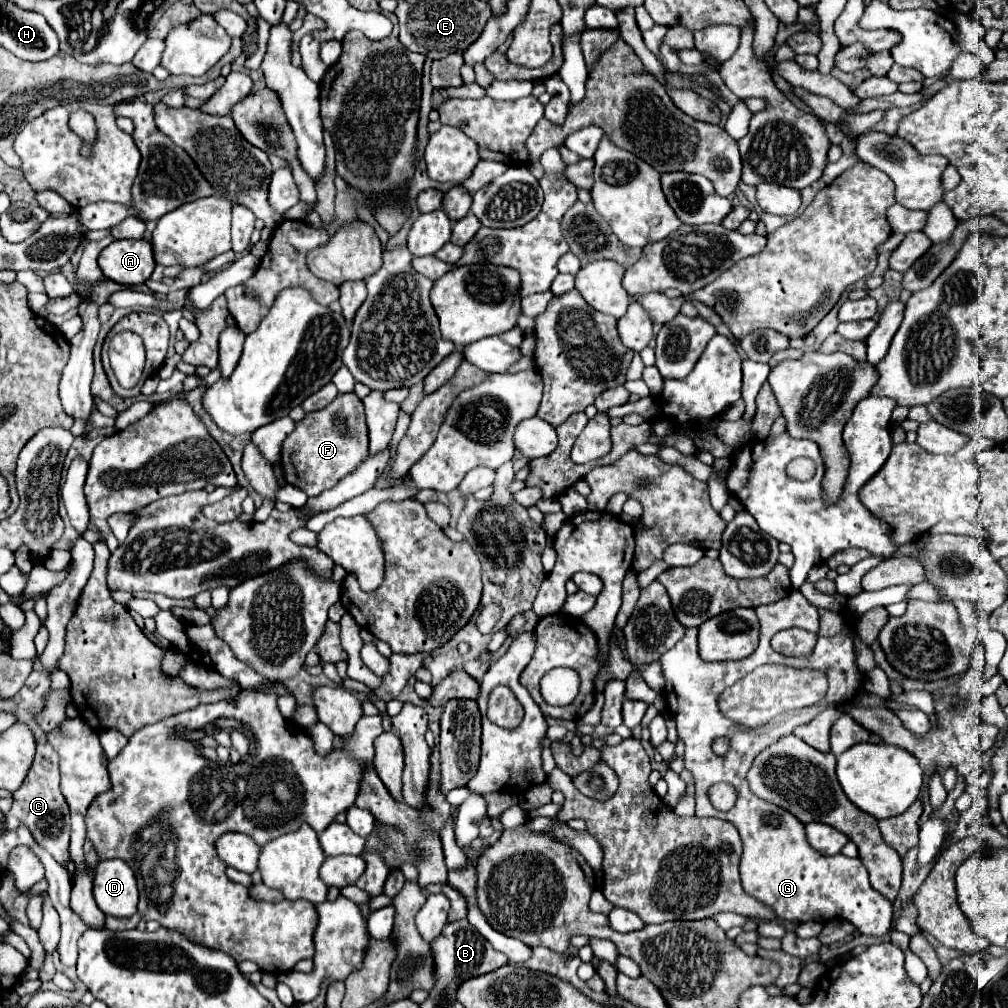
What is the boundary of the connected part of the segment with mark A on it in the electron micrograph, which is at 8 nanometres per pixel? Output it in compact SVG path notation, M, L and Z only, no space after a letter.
M144 239L110 243L106 249L102 249L98 265L106 279L120 285L140 285L152 275L156 267L152 245Z

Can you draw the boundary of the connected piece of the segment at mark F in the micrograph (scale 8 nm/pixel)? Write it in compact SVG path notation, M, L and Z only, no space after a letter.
M354 393L338 395L324 411L308 413L282 445L282 471L286 483L302 489L308 497L332 489L360 459L368 455L368 429L364 423L364 405Z

